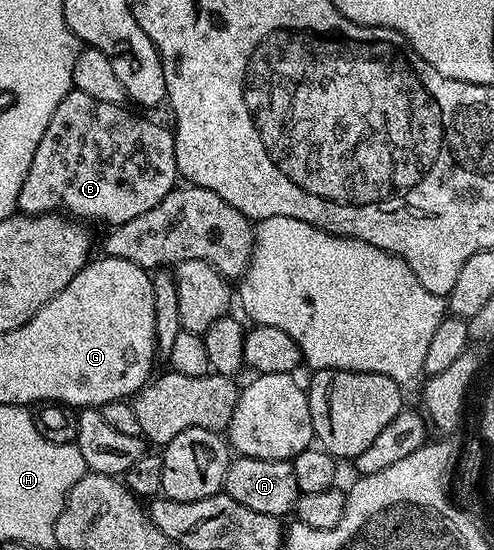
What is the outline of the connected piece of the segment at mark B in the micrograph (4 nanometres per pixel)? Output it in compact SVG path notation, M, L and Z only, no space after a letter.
M78 88L65 95L46 123L42 143L38 143L22 191L18 191L21 214L67 215L84 223L109 221L115 227L166 199L178 181L176 138L124 108L94 99Z

